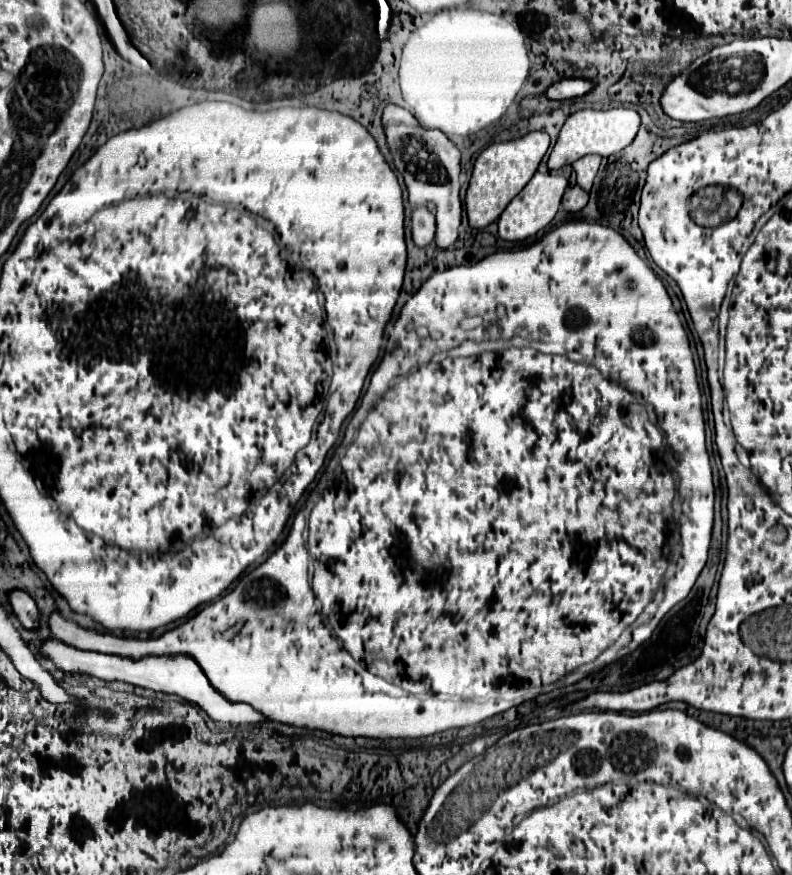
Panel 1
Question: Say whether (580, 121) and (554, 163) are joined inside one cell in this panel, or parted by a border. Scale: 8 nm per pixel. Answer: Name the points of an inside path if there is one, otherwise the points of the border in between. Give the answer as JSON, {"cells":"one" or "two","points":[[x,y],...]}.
{"cells":"one","points":[[580,137]]}

